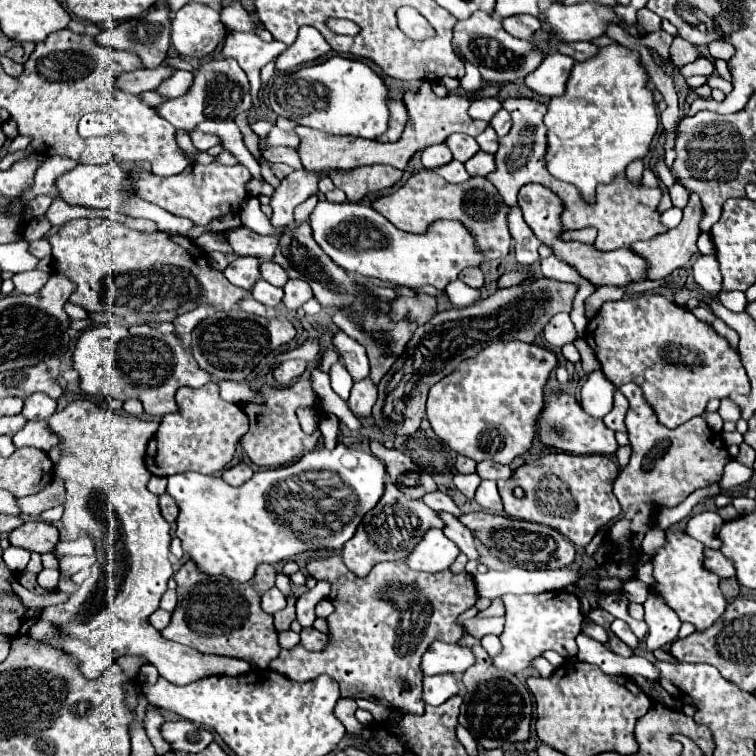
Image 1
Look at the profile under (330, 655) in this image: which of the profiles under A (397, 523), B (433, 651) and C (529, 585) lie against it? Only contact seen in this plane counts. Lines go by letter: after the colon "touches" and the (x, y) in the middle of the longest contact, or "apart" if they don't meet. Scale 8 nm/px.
A: touches (371, 569)
B: touches (426, 650)
C: touches (475, 586)

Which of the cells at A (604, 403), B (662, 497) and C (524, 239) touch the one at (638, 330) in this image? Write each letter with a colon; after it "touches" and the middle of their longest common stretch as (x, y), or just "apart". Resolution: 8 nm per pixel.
A: touches (608, 378)
B: touches (654, 411)
C: apart

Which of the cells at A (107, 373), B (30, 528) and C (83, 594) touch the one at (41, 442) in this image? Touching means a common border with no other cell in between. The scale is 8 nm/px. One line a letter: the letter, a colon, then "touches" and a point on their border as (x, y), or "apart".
A: apart
B: apart
C: touches (54, 433)

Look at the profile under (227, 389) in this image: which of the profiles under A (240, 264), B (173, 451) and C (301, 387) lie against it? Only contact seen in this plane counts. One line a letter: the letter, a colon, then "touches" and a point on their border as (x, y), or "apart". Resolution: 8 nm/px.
A: apart
B: touches (225, 399)
C: touches (250, 400)

